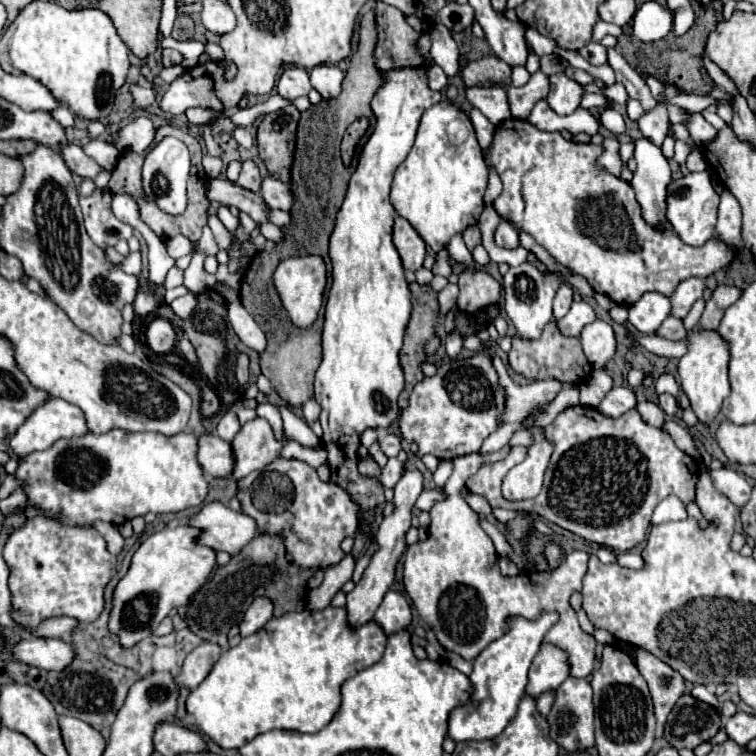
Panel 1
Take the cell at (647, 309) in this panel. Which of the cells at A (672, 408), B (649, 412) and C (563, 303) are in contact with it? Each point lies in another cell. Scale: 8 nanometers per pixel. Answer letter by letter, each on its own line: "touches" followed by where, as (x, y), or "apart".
A: apart
B: apart
C: apart

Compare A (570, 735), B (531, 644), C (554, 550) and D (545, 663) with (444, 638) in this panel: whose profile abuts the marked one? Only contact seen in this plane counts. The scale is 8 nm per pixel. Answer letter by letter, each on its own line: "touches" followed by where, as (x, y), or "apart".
A: touches (578, 677)
B: touches (526, 618)
C: touches (560, 563)
D: touches (563, 649)

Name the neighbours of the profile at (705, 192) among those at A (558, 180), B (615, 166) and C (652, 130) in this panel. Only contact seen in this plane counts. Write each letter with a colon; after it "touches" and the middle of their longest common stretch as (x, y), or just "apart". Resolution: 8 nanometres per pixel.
A: touches (683, 240)
B: apart
C: apart

